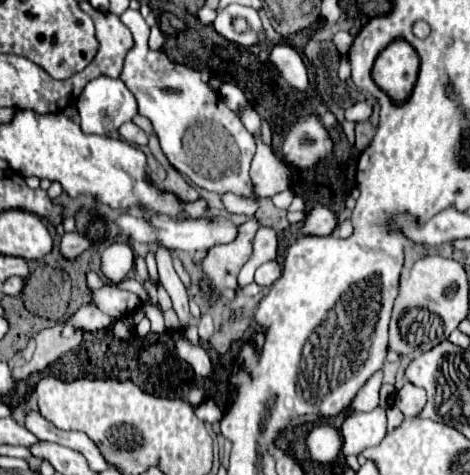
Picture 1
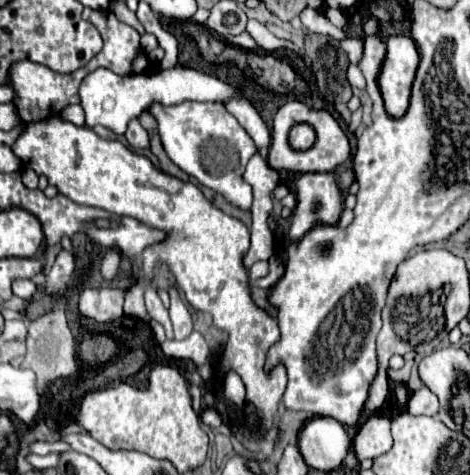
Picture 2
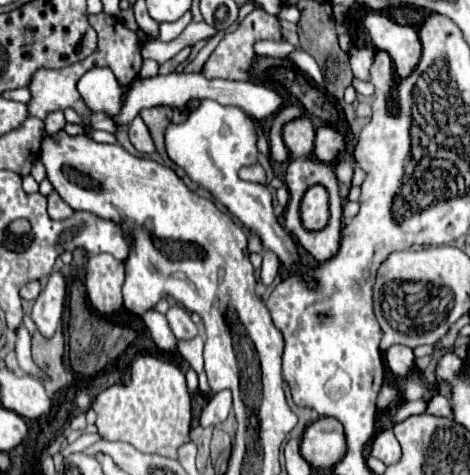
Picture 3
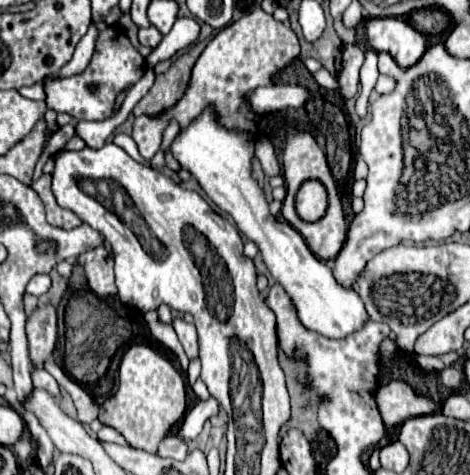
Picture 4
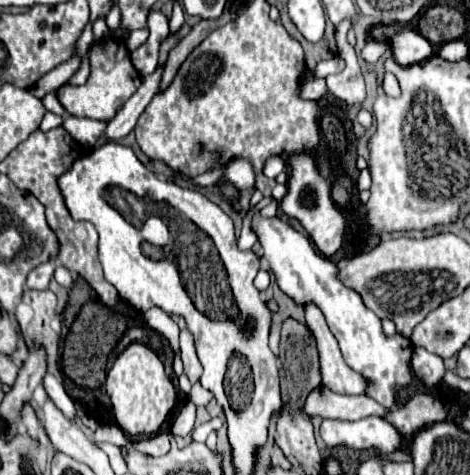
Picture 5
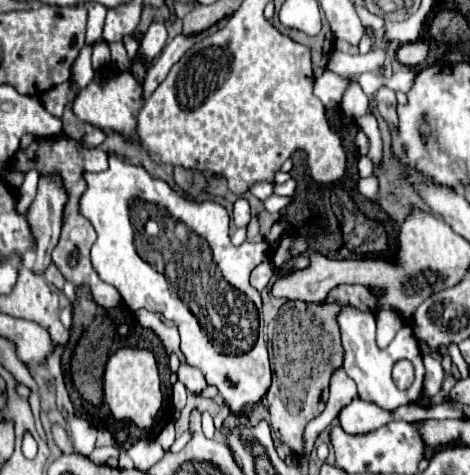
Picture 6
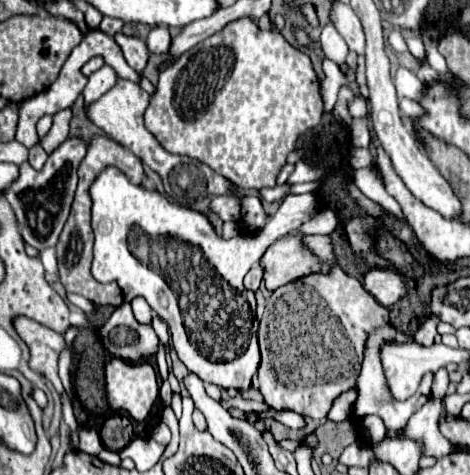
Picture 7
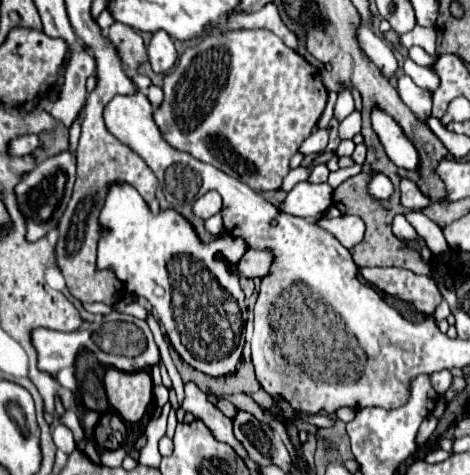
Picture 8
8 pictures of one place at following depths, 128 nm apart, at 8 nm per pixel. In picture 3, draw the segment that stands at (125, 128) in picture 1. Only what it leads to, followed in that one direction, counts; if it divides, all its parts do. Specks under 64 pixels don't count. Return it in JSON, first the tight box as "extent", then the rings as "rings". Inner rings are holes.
{"extent":[128,116,156,154],"rings":[[[136,116],[136,118],[132,120],[128,134],[130,134],[130,140],[132,140],[132,144],[134,144],[134,148],[136,148],[138,152],[150,154],[150,152],[156,150],[154,142],[152,142],[152,136],[150,136],[150,132],[148,132],[148,126],[144,124],[144,120],[142,120],[140,116]]]}

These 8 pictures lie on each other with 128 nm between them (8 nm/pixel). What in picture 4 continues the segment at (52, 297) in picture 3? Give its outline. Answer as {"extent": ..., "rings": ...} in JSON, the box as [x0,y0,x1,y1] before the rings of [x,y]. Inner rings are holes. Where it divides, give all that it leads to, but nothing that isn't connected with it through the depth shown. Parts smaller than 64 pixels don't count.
{"extent":[26,306,56,368],"rings":[[[52,306],[36,308],[26,324],[26,336],[32,368],[42,368],[56,346],[56,310]]]}

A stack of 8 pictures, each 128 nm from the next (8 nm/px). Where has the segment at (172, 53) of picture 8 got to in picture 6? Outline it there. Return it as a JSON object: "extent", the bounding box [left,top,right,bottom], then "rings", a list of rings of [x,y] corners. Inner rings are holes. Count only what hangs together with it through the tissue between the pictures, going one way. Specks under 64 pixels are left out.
{"extent":[140,22,168,60],"rings":[[[152,22],[148,32],[142,36],[142,46],[140,46],[142,56],[146,60],[154,60],[162,52],[162,48],[166,44],[166,38],[168,38],[166,26],[162,22]]]}

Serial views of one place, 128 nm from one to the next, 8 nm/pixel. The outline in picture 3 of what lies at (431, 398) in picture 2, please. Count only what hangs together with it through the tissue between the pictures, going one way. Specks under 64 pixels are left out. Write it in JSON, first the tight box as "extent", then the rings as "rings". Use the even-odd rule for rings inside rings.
{"extent":[428,396,452,416],"rings":[[[434,396],[430,402],[428,402],[428,414],[434,414],[434,416],[452,416],[452,404],[446,396]]]}

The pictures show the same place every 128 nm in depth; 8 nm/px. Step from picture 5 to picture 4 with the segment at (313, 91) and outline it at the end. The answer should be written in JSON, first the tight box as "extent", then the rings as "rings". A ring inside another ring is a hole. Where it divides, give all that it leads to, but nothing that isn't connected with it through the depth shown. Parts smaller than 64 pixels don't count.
{"extent":[248,84,310,114],"rings":[[[276,84],[276,86],[264,86],[254,90],[248,100],[258,114],[274,114],[284,108],[300,108],[308,98],[310,92],[304,86]]]}

